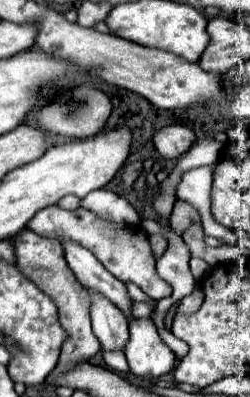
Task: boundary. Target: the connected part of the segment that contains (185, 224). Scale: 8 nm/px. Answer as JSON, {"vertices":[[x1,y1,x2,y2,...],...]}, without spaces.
{"vertices":[[178,199,176,205,174,205,174,211,172,211,172,217,170,217,170,227,174,233,182,233,186,231,190,225,194,223,200,223,200,213,196,211,194,205,190,205,188,201,184,199]]}

